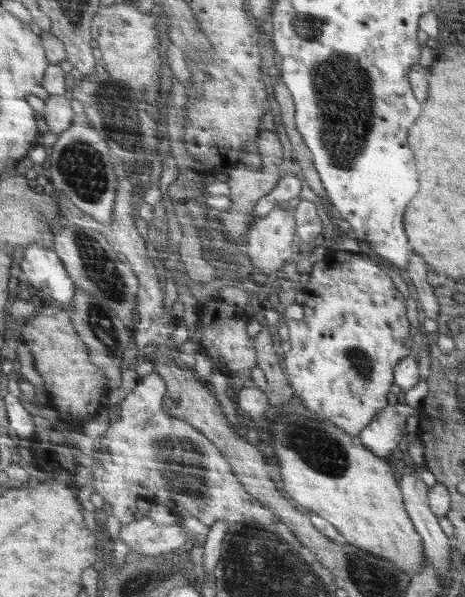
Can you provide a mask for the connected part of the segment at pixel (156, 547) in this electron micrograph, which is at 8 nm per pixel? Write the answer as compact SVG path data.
M148 516L127 524L121 529L121 538L131 549L147 556L172 553L189 546L189 531L178 521L174 525L159 525Z

